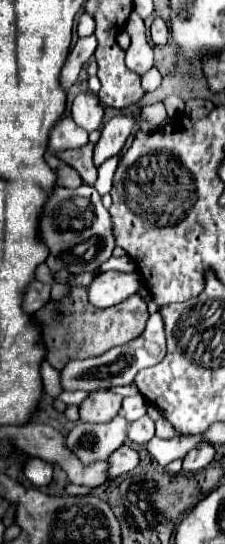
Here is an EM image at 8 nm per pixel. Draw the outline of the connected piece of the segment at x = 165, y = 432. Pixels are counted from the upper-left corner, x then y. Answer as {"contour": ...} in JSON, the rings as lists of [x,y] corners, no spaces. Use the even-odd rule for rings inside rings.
{"contour":[[[164,417],[159,418],[155,422],[155,435],[163,439],[174,438],[174,436],[184,436],[182,432],[172,430],[172,425]],[[160,426],[162,426],[162,428],[160,428]]]}

